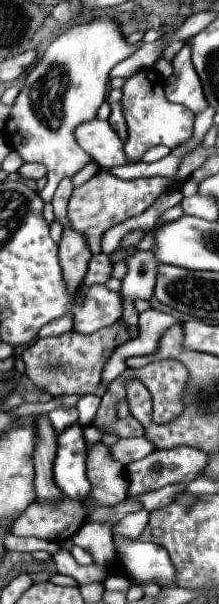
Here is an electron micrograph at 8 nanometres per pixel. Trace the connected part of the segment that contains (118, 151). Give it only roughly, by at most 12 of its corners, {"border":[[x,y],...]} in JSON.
{"border":[[85,121],[75,139],[101,167],[129,165],[107,121]]}

